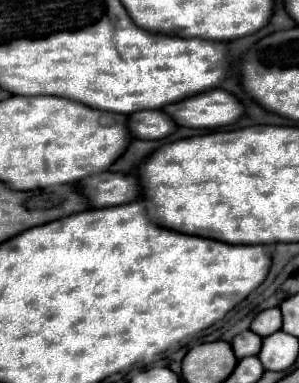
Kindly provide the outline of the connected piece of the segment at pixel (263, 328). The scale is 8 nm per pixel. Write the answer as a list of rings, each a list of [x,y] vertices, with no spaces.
[[[271,308],[271,310],[265,310],[265,312],[257,314],[257,318],[251,324],[251,330],[255,334],[259,334],[261,338],[265,338],[265,336],[273,334],[275,330],[281,330],[281,326],[283,326],[281,310],[279,308]]]

